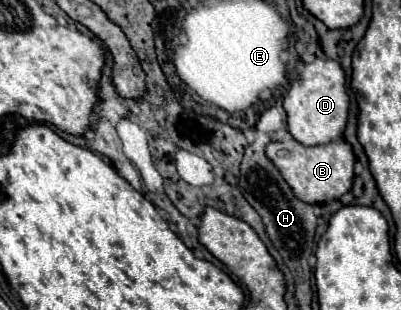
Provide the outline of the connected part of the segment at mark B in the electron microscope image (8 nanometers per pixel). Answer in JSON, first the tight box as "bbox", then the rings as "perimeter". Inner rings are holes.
{"bbox":[266,139,354,205],"perimeter":[[[294,139],[274,141],[266,147],[266,157],[278,167],[280,175],[286,179],[290,189],[298,199],[310,205],[324,205],[334,199],[340,199],[350,191],[354,179],[354,153],[344,139],[336,139],[326,145],[304,147]]]}

